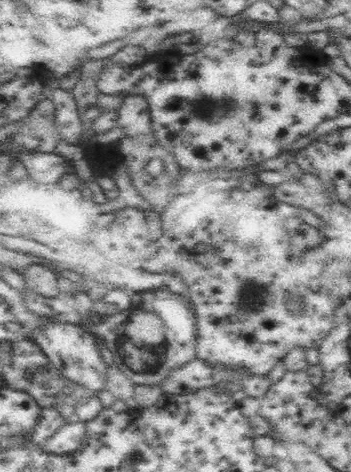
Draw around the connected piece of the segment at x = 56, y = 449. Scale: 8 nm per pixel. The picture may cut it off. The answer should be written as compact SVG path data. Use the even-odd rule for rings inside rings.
M70 420L44 442L45 450L56 455L72 454L84 448L86 427L82 420Z

